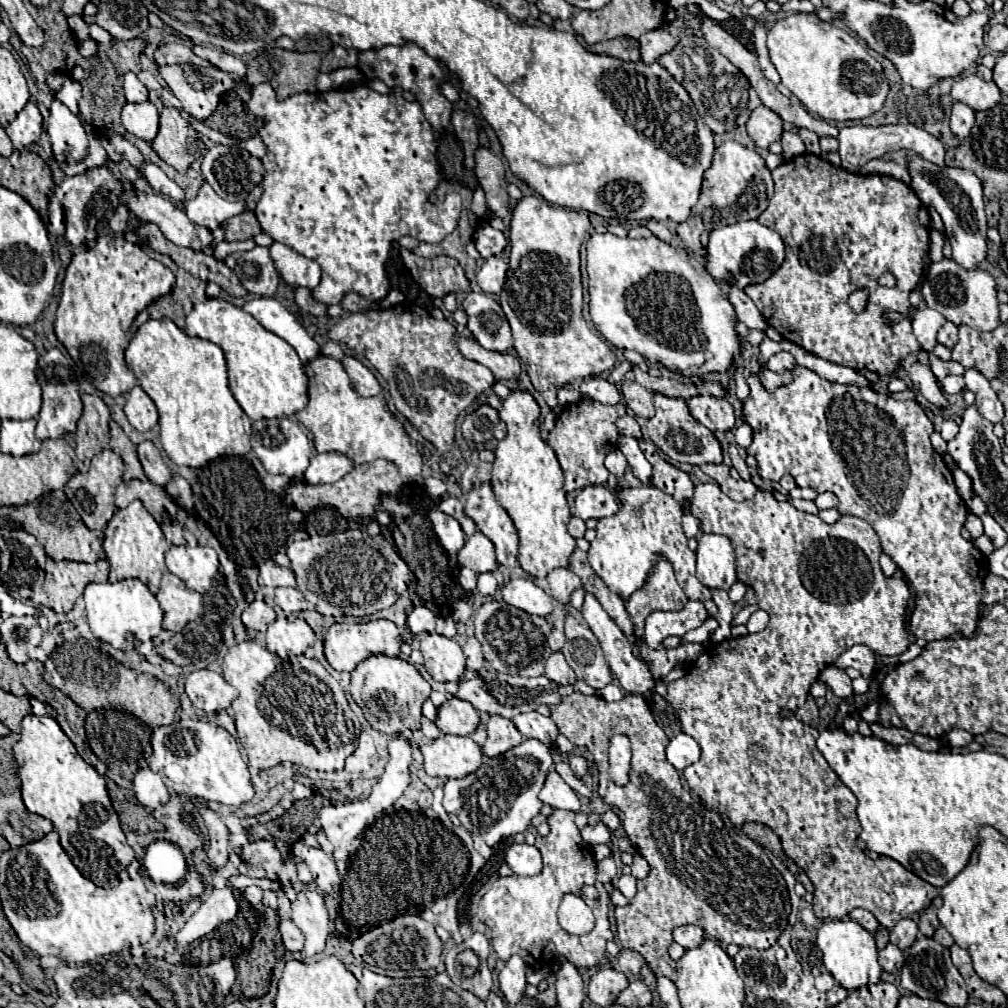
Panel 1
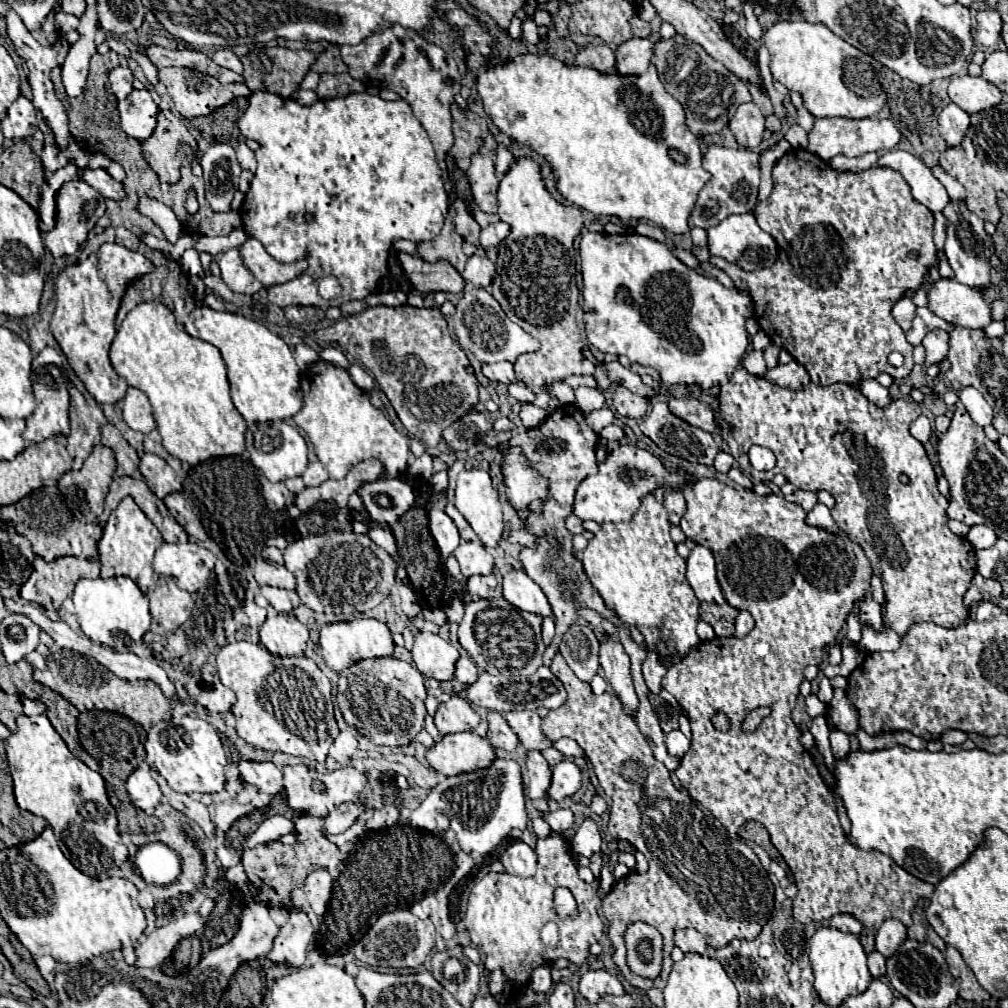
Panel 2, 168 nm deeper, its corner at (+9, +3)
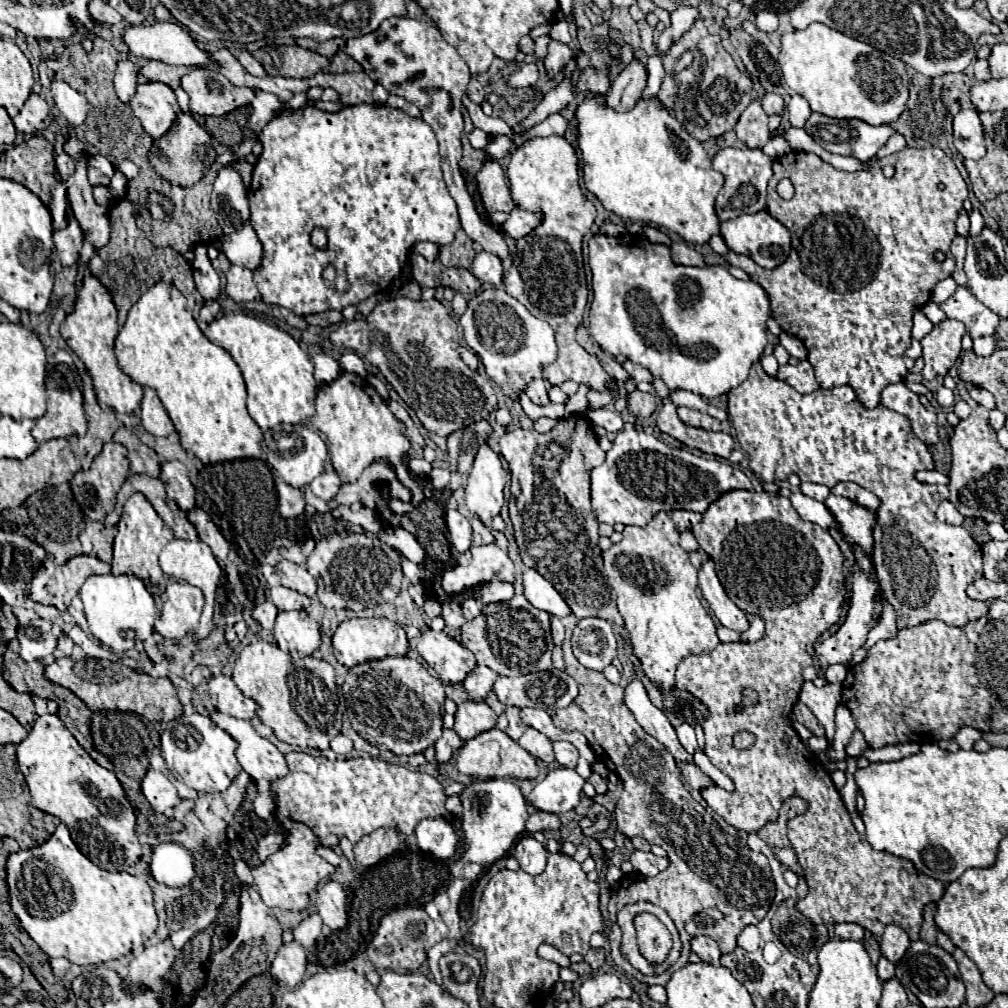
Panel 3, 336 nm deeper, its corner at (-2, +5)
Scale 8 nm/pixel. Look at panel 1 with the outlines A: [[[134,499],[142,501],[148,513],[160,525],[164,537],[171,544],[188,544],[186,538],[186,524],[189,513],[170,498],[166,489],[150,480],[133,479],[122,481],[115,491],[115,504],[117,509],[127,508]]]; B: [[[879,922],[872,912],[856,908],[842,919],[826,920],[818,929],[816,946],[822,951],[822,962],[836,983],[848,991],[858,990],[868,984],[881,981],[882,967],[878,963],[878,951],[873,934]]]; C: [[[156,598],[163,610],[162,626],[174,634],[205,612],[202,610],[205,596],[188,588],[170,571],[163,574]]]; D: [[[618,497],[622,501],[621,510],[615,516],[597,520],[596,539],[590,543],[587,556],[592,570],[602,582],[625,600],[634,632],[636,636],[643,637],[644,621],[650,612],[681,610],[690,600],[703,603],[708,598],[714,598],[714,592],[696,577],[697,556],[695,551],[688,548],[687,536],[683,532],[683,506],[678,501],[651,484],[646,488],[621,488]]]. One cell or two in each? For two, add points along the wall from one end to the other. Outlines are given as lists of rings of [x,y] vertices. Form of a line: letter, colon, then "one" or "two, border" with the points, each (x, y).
A: one
B: two, border (848, 916), (857, 921), (872, 935)
C: one
D: two, border (688, 600), (677, 584), (671, 565), (661, 556), (644, 584), (625, 601)

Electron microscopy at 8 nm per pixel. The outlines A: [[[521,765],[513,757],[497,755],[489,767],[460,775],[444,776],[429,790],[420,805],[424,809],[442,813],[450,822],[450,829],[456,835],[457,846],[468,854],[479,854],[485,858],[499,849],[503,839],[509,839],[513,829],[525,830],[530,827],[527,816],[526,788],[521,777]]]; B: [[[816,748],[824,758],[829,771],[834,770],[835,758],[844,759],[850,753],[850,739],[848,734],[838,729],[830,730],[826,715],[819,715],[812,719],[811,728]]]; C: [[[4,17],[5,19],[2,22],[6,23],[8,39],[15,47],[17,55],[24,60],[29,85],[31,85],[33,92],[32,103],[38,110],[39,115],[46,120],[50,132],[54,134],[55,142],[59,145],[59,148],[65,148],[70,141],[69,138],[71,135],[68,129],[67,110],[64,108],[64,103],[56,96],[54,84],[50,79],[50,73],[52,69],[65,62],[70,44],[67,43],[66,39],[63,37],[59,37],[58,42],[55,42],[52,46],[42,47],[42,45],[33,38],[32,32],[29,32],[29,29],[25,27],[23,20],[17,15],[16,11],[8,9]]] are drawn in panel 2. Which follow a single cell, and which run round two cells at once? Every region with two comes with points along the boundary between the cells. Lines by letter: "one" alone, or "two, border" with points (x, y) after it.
A: one
B: two, border (830, 730), (829, 743), (831, 752), (835, 757)
C: one

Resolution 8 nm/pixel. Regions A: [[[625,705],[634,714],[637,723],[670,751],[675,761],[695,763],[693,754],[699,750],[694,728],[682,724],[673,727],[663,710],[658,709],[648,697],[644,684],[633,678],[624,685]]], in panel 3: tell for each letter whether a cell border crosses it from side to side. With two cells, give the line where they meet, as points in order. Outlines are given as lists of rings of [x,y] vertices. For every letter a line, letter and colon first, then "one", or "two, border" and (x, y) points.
A: two, border (675, 727), (677, 740), (692, 754)

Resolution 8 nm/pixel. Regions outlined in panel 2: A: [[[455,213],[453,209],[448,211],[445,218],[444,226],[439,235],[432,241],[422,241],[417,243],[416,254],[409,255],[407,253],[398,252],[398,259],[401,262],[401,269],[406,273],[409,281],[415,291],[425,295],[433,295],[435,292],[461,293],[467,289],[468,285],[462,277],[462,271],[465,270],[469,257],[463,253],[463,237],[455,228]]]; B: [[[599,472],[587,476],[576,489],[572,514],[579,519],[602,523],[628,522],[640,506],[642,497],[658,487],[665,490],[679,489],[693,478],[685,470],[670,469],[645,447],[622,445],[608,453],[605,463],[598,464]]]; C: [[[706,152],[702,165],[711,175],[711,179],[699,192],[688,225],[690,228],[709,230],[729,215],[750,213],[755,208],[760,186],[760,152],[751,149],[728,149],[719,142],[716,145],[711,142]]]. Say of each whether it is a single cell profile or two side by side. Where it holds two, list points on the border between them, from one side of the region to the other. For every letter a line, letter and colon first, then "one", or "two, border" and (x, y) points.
A: two, border (415, 254), (429, 261), (447, 260), (461, 274)
B: one
C: one

